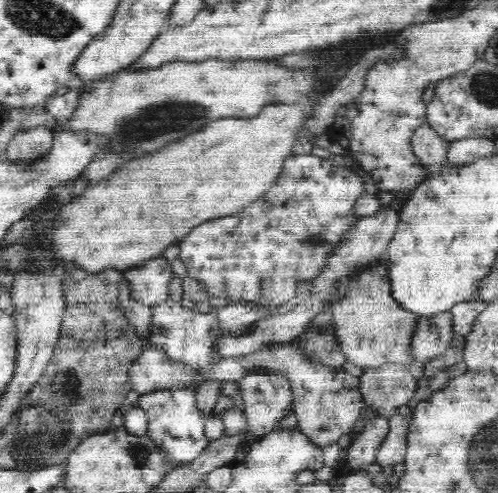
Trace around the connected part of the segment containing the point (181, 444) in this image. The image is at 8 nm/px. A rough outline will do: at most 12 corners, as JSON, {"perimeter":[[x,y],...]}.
{"perimeter":[[193,388],[139,393],[148,434],[181,465],[209,442]]}

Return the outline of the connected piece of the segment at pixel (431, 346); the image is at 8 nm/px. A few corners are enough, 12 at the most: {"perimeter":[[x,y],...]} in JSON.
{"perimeter":[[452,309],[420,315],[416,360],[442,354],[455,335]]}

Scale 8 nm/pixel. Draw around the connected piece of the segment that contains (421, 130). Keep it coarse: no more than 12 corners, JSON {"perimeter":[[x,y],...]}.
{"perimeter":[[427,120],[413,128],[411,145],[426,168],[442,162],[454,141]]}

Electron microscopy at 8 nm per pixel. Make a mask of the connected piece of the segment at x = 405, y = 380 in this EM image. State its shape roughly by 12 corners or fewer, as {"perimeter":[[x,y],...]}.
{"perimeter":[[384,363],[360,376],[365,406],[386,418],[416,388],[408,367]]}

